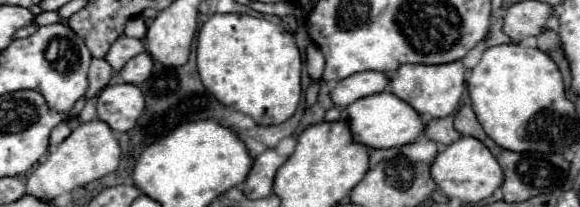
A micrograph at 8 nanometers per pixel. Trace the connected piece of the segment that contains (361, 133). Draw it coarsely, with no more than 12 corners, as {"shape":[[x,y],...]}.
{"shape":[[390,91],[346,107],[354,141],[400,147],[424,119]]}

